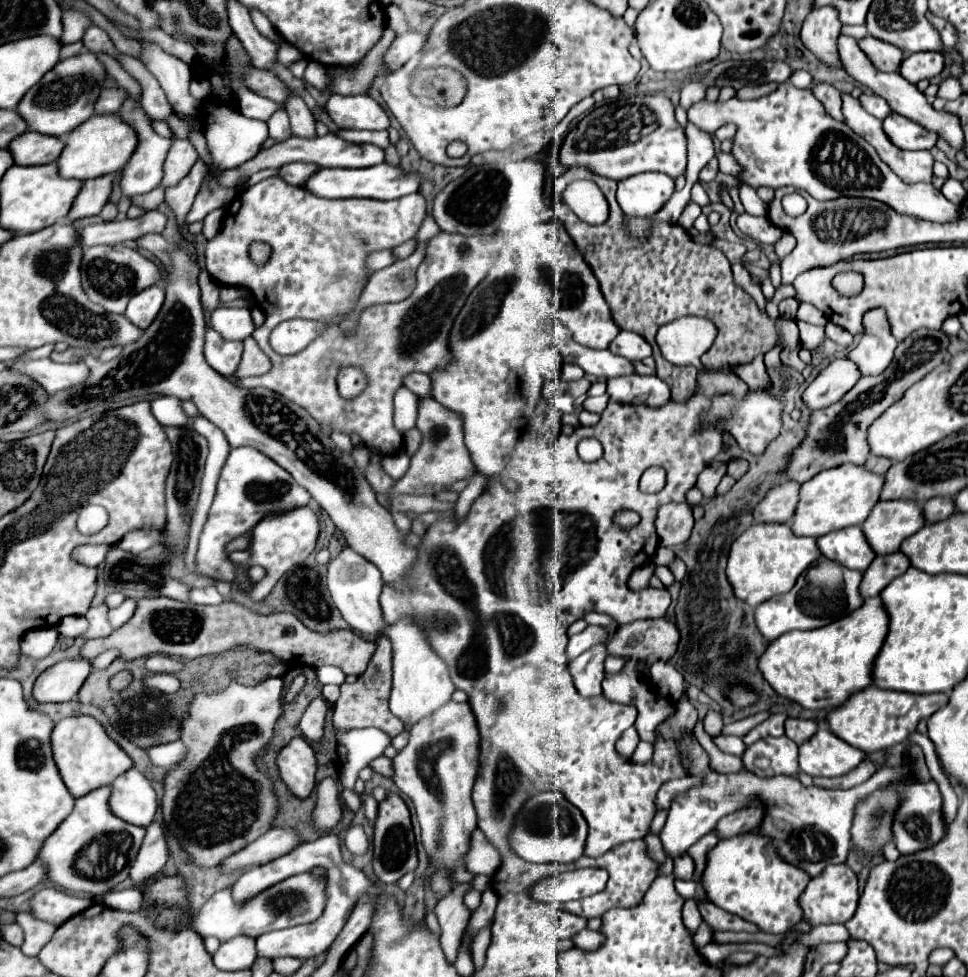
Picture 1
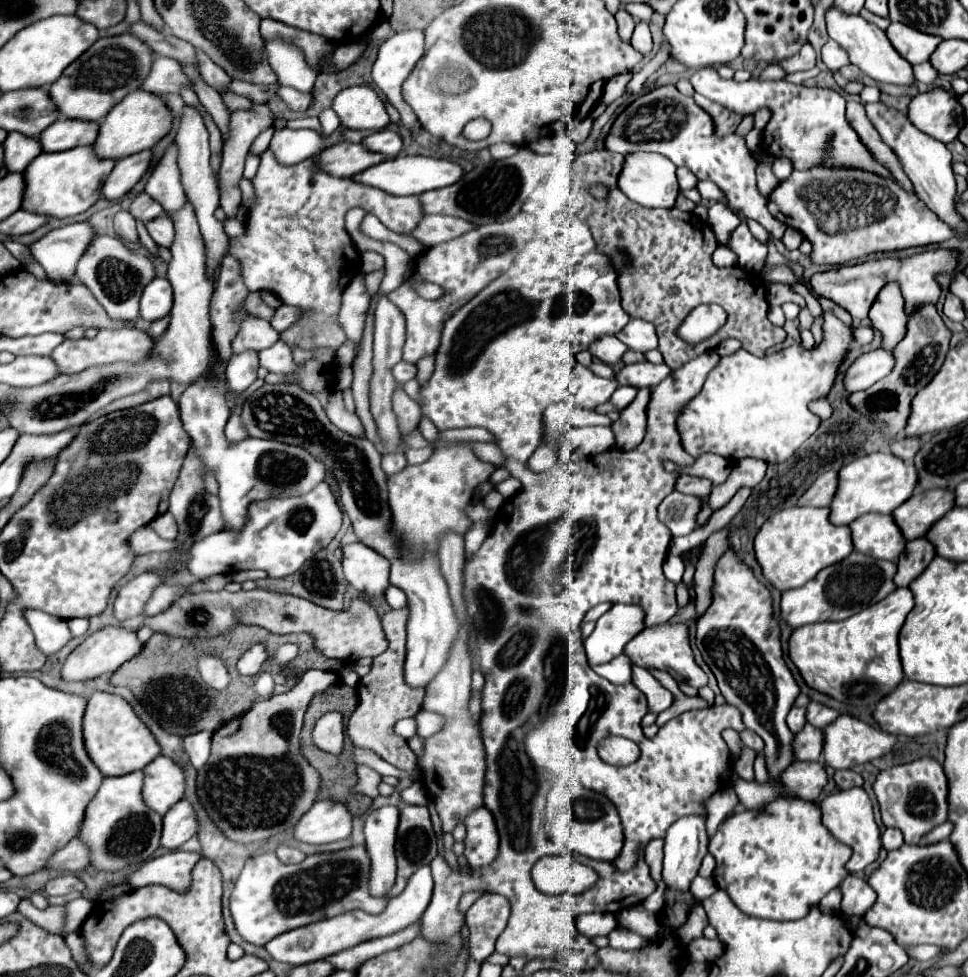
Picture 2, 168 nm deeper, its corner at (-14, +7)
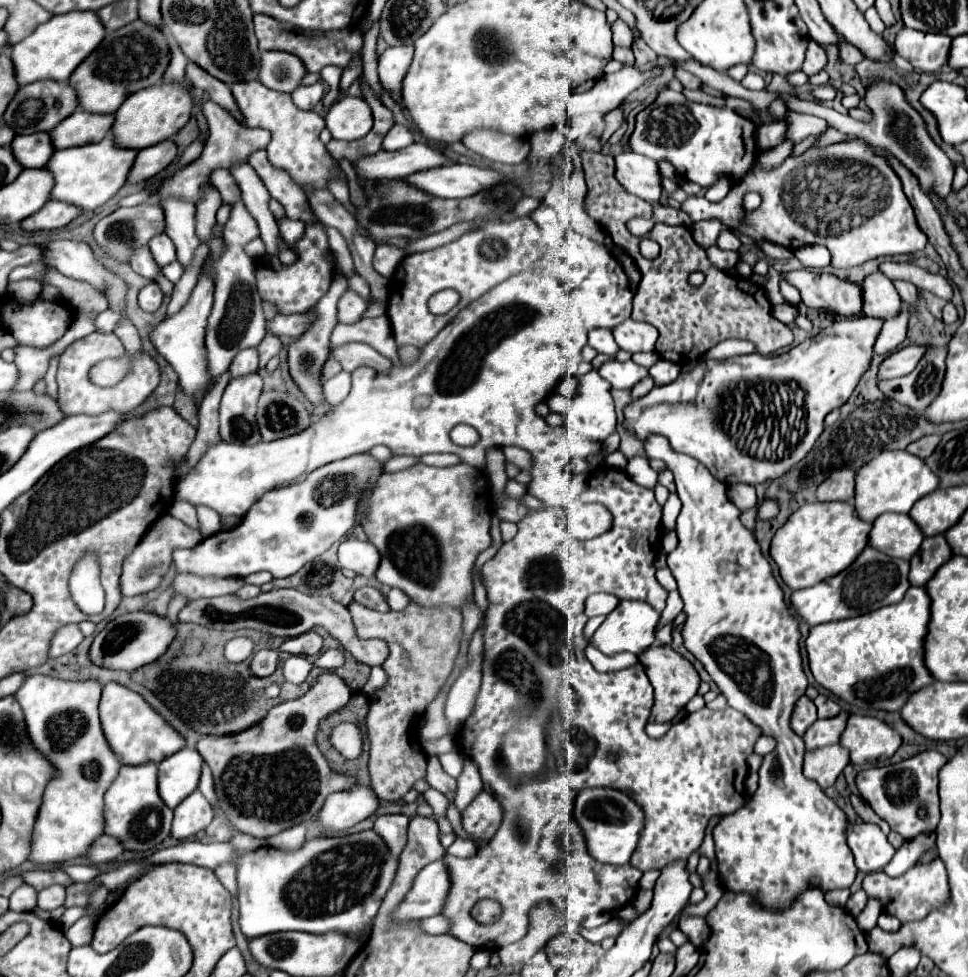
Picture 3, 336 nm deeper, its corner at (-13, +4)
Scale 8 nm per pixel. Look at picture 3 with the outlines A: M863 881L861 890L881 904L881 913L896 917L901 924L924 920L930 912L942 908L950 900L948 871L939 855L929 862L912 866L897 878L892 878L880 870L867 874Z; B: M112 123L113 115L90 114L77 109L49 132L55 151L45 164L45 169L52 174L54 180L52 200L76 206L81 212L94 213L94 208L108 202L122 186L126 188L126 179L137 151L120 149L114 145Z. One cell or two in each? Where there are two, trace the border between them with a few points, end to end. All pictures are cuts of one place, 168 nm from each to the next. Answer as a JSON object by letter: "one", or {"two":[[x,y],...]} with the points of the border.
{"A":"one","B":{"two":[[110,133],[95,142],[55,150]]}}

